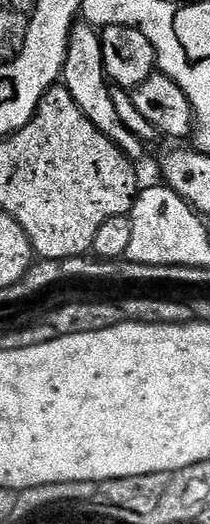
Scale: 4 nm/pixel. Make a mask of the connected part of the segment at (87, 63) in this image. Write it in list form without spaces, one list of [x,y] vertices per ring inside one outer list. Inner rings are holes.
[[[85,21],[75,22],[70,28],[68,53],[64,61],[61,82],[68,89],[68,93],[72,93],[72,101],[80,105],[84,117],[88,117],[88,121],[92,121],[92,125],[96,125],[100,133],[108,136],[131,161],[138,161],[142,155],[144,143],[143,140],[134,136],[128,129],[128,125],[124,125],[124,121],[120,121],[120,113],[116,113],[116,104],[112,102],[110,92],[112,84],[107,79],[104,69],[104,49],[99,28],[91,27]]]

